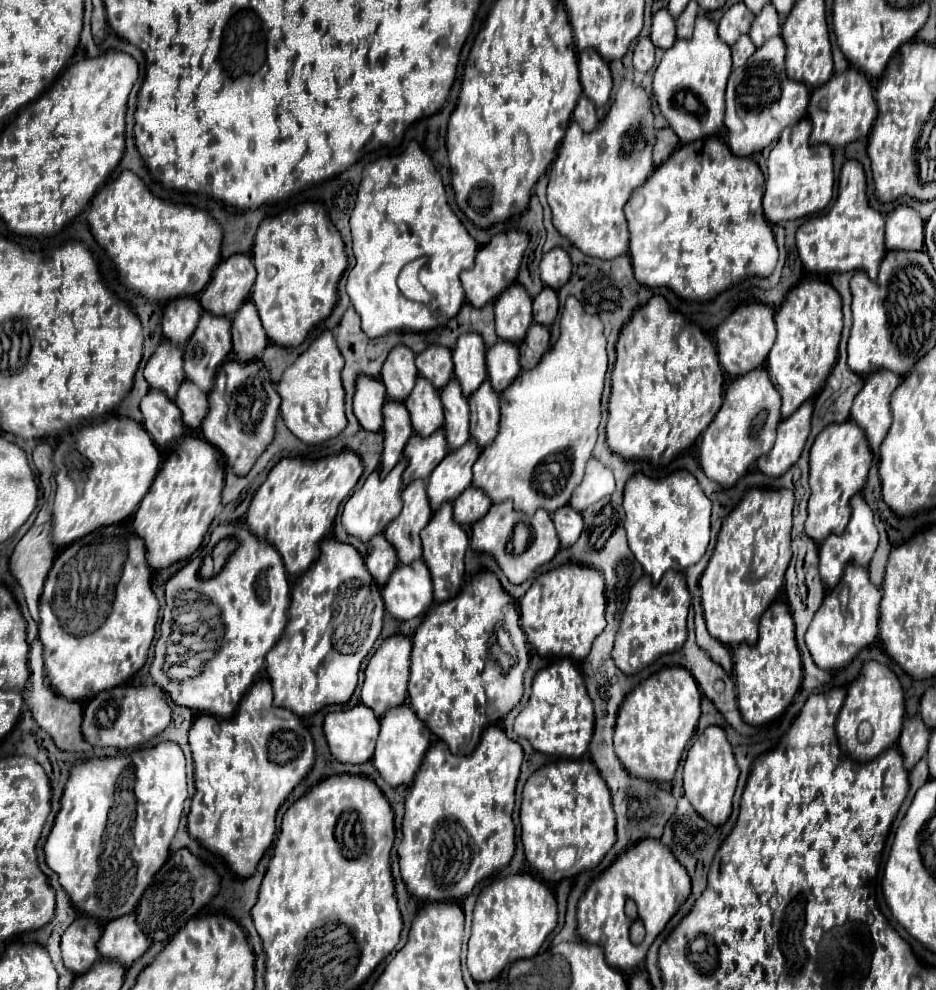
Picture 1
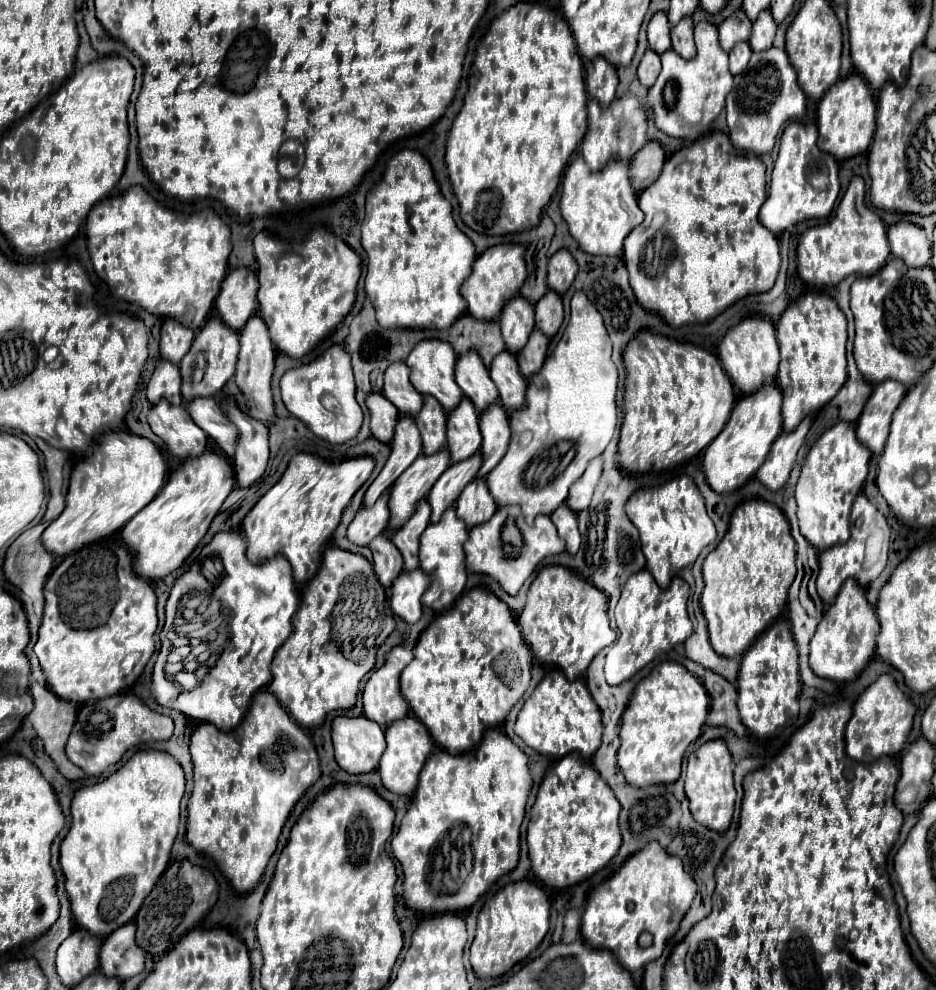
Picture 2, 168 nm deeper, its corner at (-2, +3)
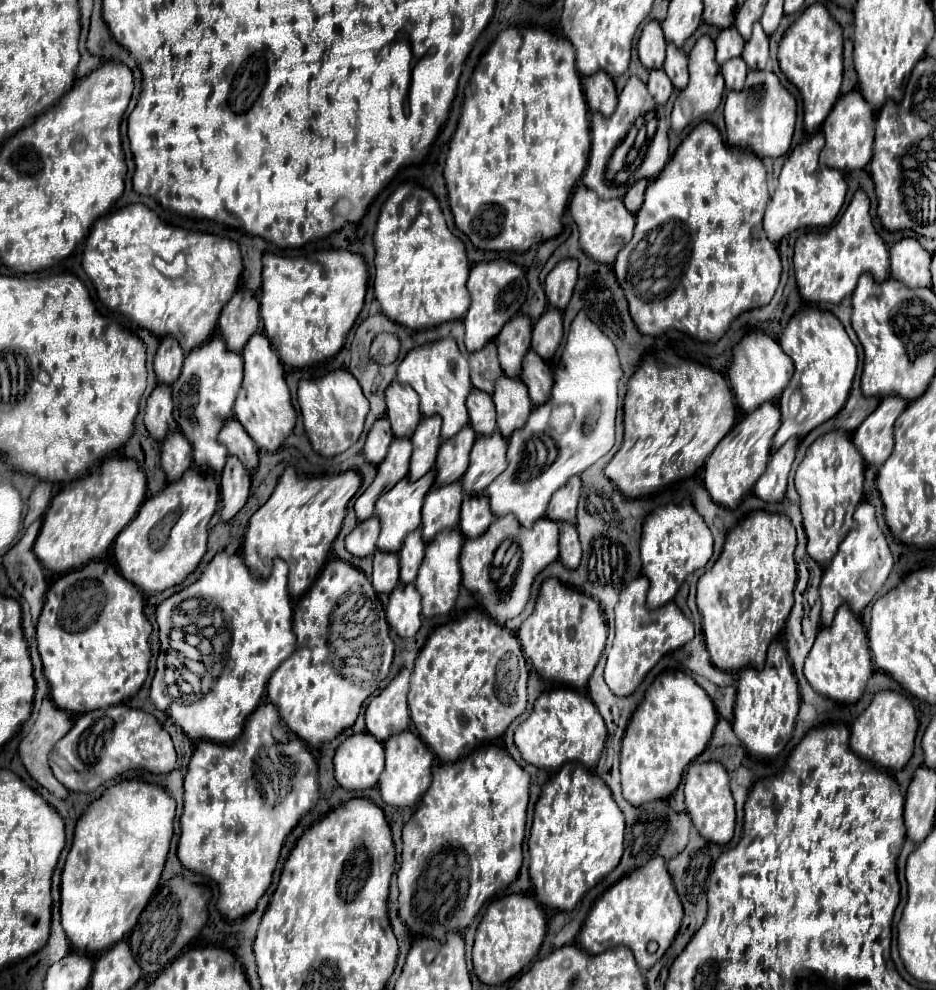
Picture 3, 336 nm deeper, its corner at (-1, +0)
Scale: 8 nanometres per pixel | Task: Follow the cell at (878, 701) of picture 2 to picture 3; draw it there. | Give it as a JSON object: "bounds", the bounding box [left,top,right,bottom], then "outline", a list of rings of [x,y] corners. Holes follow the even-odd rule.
{"bounds":[850,690,918,770],"outline":[[[880,690],[874,694],[870,706],[854,720],[850,730],[850,748],[856,756],[874,762],[878,768],[900,770],[912,756],[916,730],[918,720],[910,700],[898,692]]]}

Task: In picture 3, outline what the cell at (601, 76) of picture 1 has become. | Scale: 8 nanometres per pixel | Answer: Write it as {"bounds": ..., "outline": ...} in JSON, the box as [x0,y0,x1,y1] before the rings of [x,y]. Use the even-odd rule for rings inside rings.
{"bounds":[584,72,618,116],"outline":[[[600,72],[584,78],[584,94],[592,112],[600,112],[604,116],[610,116],[614,112],[618,94],[614,88],[614,80],[608,74]]]}

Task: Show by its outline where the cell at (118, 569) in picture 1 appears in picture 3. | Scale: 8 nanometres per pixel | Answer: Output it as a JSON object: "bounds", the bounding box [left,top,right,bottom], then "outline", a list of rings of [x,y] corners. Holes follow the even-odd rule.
{"bounds":[36,560,152,714],"outline":[[[92,560],[88,564],[84,564],[82,568],[78,570],[70,570],[66,574],[62,574],[50,588],[48,588],[48,594],[46,594],[46,602],[44,602],[44,610],[42,610],[42,616],[36,624],[36,640],[38,640],[38,652],[42,656],[42,664],[44,664],[44,676],[50,684],[50,696],[52,700],[56,702],[56,706],[60,706],[60,710],[66,710],[66,712],[72,712],[72,714],[82,714],[82,712],[88,712],[88,710],[96,710],[96,708],[104,708],[104,706],[114,706],[114,704],[120,704],[128,698],[132,698],[140,686],[144,684],[146,676],[148,676],[148,662],[150,662],[150,634],[152,634],[152,624],[150,620],[146,618],[144,614],[144,596],[142,592],[128,580],[122,578],[122,574],[118,572],[118,568],[106,560]]]}

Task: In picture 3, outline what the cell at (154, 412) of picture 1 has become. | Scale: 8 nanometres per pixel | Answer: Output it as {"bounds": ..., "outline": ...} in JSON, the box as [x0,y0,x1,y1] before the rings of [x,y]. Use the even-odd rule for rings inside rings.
{"bounds":[162,430,192,482],"outline":[[[174,430],[162,442],[162,468],[168,476],[168,482],[174,482],[184,476],[188,468],[192,468],[192,446],[188,446],[188,438]]]}

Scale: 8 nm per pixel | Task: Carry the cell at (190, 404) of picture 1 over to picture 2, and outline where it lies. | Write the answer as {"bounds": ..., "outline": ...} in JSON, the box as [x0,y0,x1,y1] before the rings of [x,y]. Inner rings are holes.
{"bounds":[187,397,239,457],"outline":[[[201,397],[187,403],[187,411],[193,421],[221,447],[227,457],[233,457],[239,441],[239,429],[229,421],[219,403],[213,397]]]}

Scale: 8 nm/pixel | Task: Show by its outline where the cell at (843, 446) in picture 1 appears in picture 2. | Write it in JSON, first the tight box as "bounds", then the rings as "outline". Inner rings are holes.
{"bounds":[795,423,869,551],"outline":[[[849,423],[833,425],[809,449],[795,487],[795,499],[801,535],[813,543],[817,551],[825,551],[849,539],[851,505],[863,489],[869,457],[869,449],[857,443],[857,435],[853,435],[853,425]]]}

